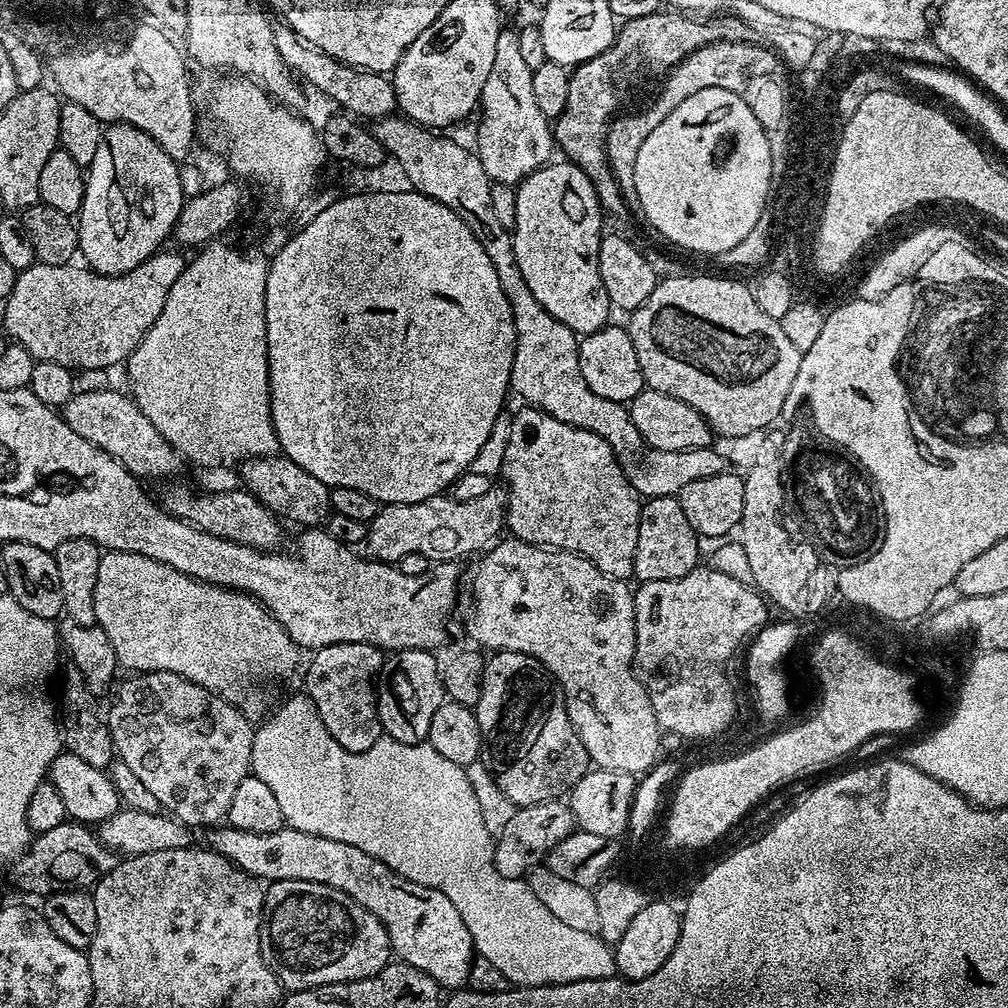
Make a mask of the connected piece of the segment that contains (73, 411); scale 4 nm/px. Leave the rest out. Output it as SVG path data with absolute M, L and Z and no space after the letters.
M96 388L93 392L77 391L75 396L66 402L62 409L63 415L70 418L70 423L86 442L98 446L110 458L114 458L126 471L141 481L160 480L163 476L176 478L182 465L182 457L162 434L142 414L131 395L111 392L108 388Z

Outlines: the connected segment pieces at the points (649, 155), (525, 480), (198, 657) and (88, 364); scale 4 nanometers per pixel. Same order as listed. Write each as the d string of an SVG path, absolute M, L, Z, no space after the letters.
M698 90L698 94L690 94L686 102L681 102L679 106L674 106L670 114L666 114L665 120L654 130L650 130L646 142L642 142L642 150L638 150L638 158L634 162L634 186L638 190L640 199L640 212L645 216L666 239L672 244L677 244L680 248L689 248L692 252L713 252L719 254L738 246L761 223L765 215L766 207L762 204L762 197L770 183L771 174L770 142L766 142L766 134L762 134L762 126L758 126L758 118L754 118L754 113L750 106L746 106L743 95L730 90Z
M524 406L521 409L510 420L502 471L503 487L506 489L507 531L527 544L578 554L598 566L602 574L627 581L634 573L642 497L636 493L634 486L630 486L626 474L622 474L622 466L618 466L614 450L610 450L610 446L606 446L606 442L590 430L558 422L558 418L541 412L539 408Z
M105 551L100 558L98 566L98 582L94 586L94 610L96 611L96 624L110 638L110 646L114 646L116 663L121 669L133 668L133 673L142 672L173 672L179 676L184 676L187 680L193 680L196 684L201 684L217 692L224 700L236 705L245 716L249 718L263 717L269 711L268 708L268 688L264 684L272 684L275 680L280 680L283 676L288 676L296 668L296 663L302 655L301 649L286 634L286 630L268 613L263 604L257 602L252 596L247 596L245 592L237 592L231 588L220 588L216 584L203 584L200 580L191 580L186 574L174 571L170 566L162 562L154 562L137 552L110 552Z
M161 250L151 256L146 262L139 264L133 272L127 272L121 276L97 276L91 268L81 266L79 263L76 265L76 262L59 264L58 266L50 266L49 264L39 262L31 264L30 267L23 269L23 271L17 275L16 281L14 282L14 290L10 294L10 298L3 301L2 308L4 308L5 328L3 328L3 331L6 333L9 341L24 347L35 361L49 360L50 362L58 362L62 366L73 370L79 370L79 368L108 368L111 364L118 363L119 360L120 363L127 361L135 348L140 345L140 339L148 333L148 328L154 326L158 314L162 314L162 306L170 294L170 286L174 286L174 282L178 282L178 274L182 274L185 263L185 257L180 257L178 253Z

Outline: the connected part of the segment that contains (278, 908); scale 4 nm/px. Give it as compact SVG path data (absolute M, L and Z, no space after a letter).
M274 880L263 889L260 953L281 989L301 992L378 974L394 953L384 924L361 904L318 882Z

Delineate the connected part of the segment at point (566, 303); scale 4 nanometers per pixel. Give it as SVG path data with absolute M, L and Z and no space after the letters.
M549 162L543 168L534 170L525 180L515 185L517 216L512 228L512 245L514 258L518 258L518 270L522 270L522 278L526 278L526 286L530 286L530 294L542 302L542 306L562 326L566 326L577 337L583 338L594 334L609 323L610 305L606 286L602 286L600 273L600 220L602 209L600 203L589 193L592 192L590 178L578 170L578 166L567 162Z

